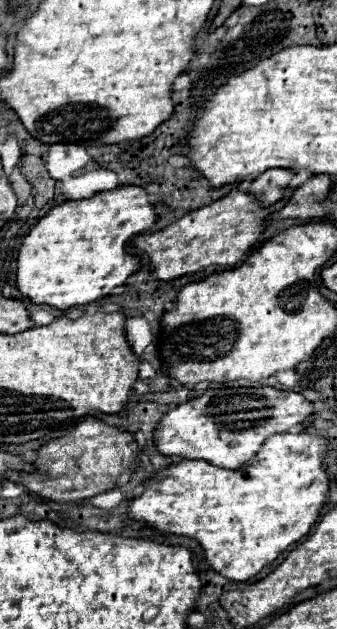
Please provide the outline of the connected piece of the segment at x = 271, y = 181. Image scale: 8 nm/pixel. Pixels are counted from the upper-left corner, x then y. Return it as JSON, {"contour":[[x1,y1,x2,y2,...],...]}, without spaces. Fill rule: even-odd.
{"contour":[[280,168,266,170,262,176,250,182,248,192,256,198,256,202,268,208,284,198,284,190,288,188,292,176,294,176,292,170,280,170]]}

